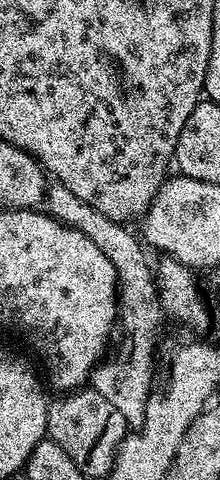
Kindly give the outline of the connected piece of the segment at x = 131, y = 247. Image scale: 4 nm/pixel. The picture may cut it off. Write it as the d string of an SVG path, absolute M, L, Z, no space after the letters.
M59 183L53 186L53 189L51 186L46 193L47 212L58 218L62 224L82 231L91 241L98 243L100 250L106 254L110 263L114 263L116 268L120 342L117 345L115 342L111 356L101 360L100 364L92 370L90 385L102 395L106 395L106 399L110 399L110 403L114 403L114 407L122 411L127 421L135 422L143 418L146 403L153 392L151 389L152 376L156 373L156 332L160 329L160 321L162 322L160 296L156 290L156 275L153 266L150 261L148 265L148 257L144 254L145 246L137 234L136 238L128 230L131 228L94 211L90 203L82 203L82 199L78 199L78 195L74 195L74 191L70 191L66 186Z

